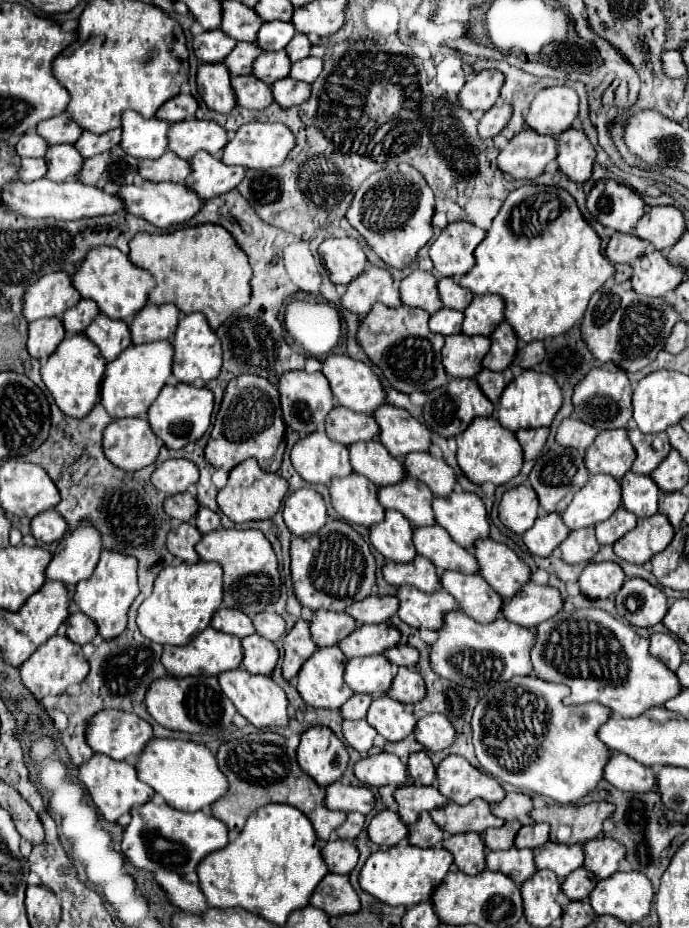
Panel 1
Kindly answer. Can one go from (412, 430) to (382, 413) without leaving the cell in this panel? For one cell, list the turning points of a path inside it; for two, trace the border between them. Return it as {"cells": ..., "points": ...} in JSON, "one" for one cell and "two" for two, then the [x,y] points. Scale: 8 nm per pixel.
{"cells":"one","points":[[396,420]]}

